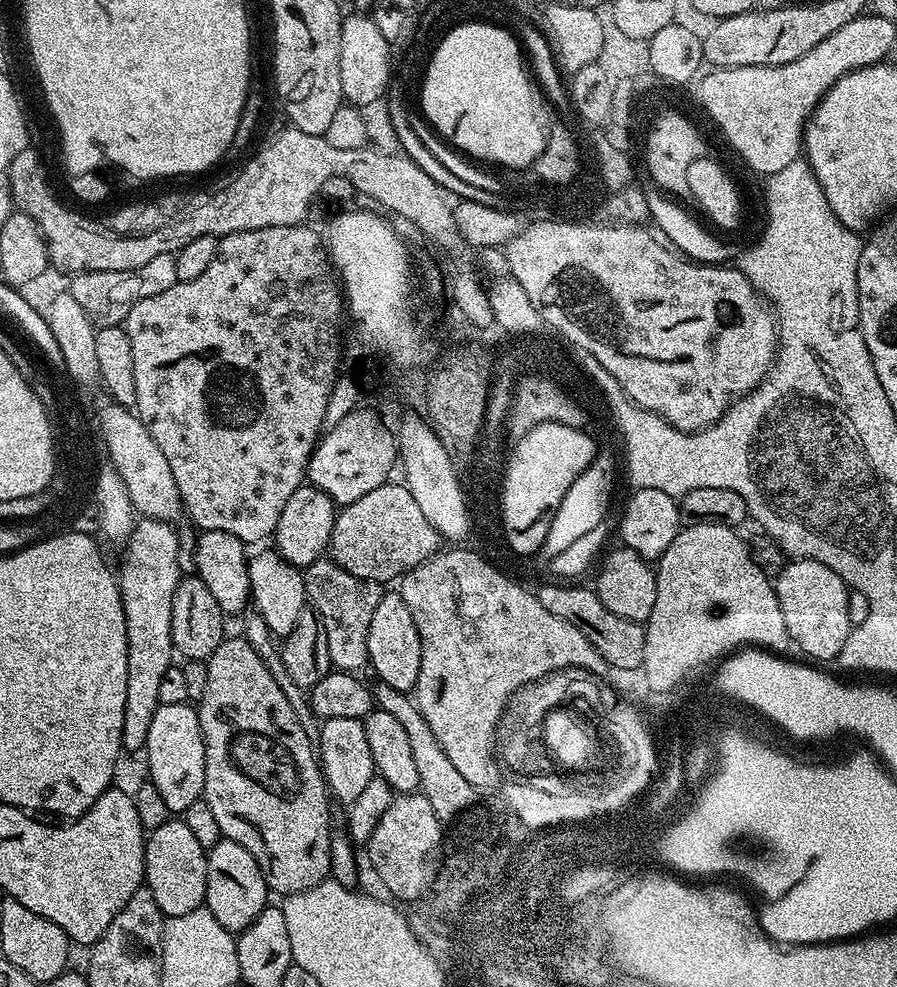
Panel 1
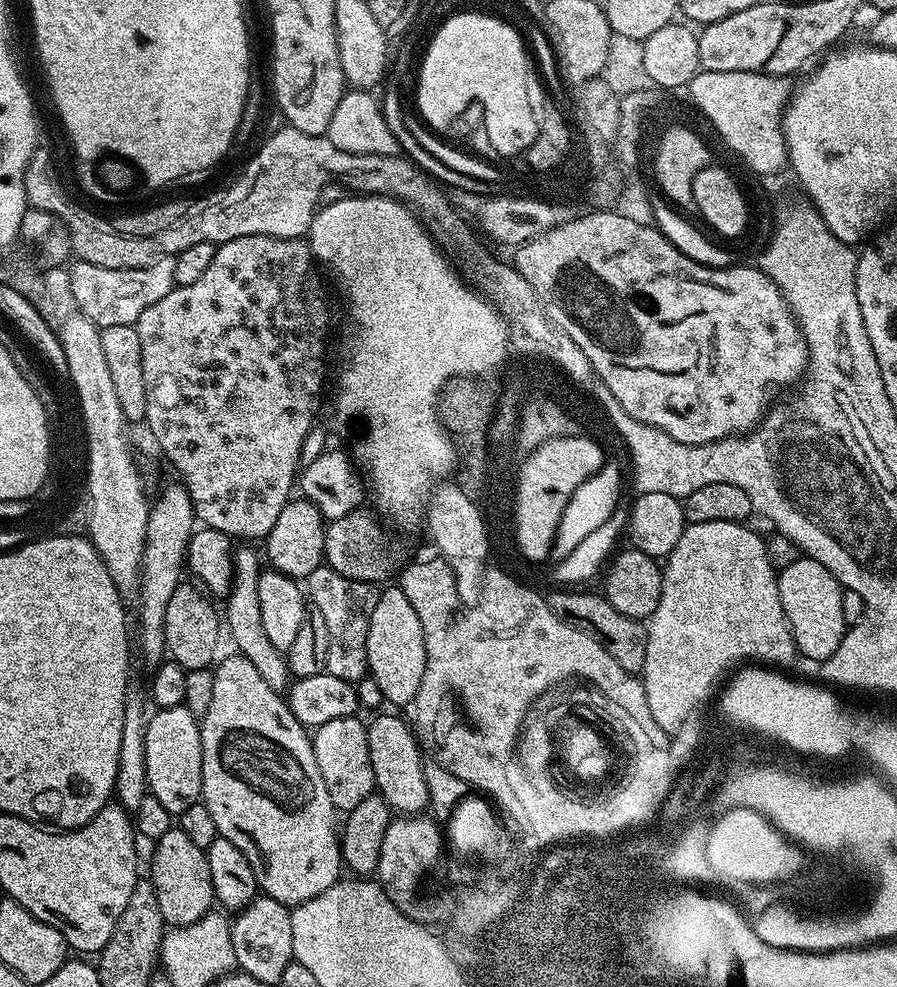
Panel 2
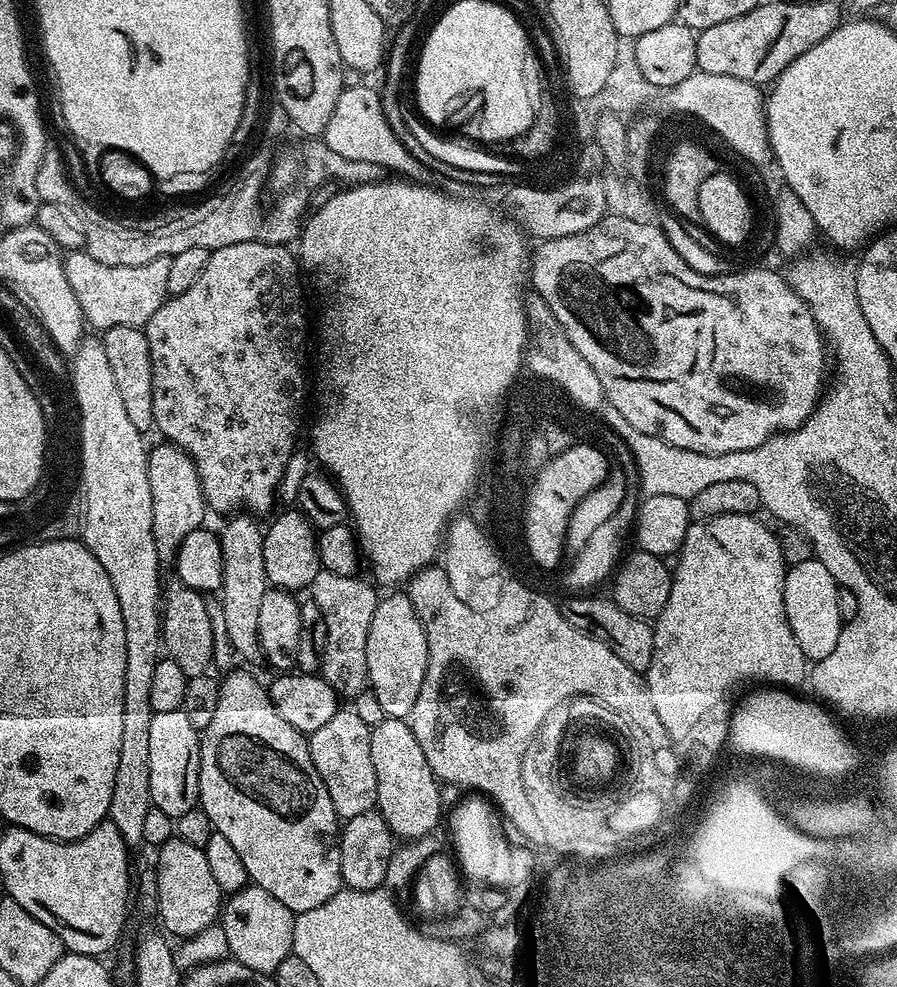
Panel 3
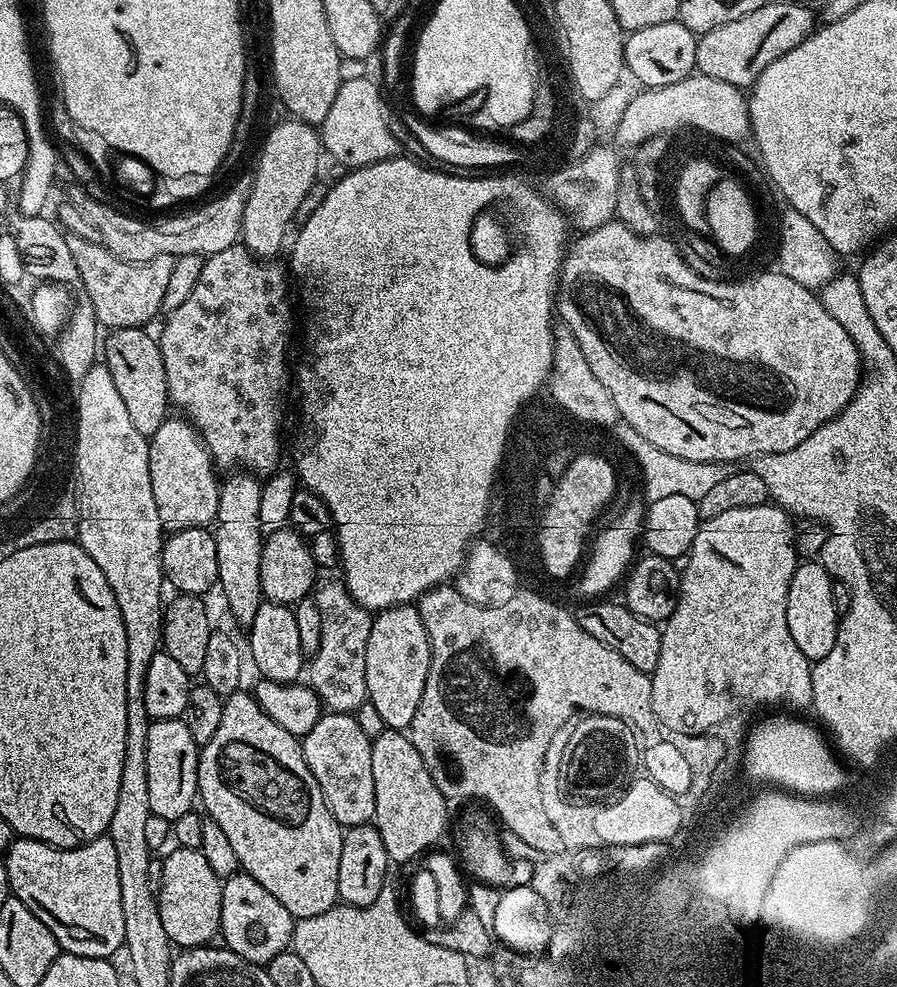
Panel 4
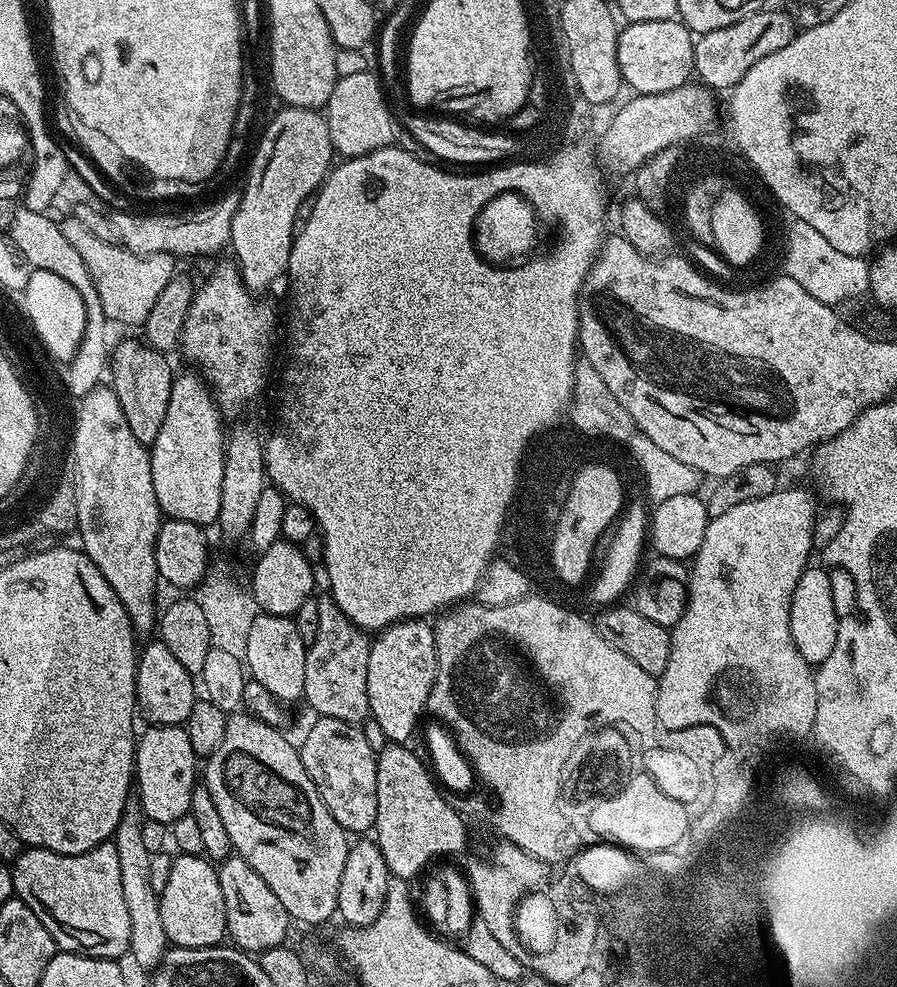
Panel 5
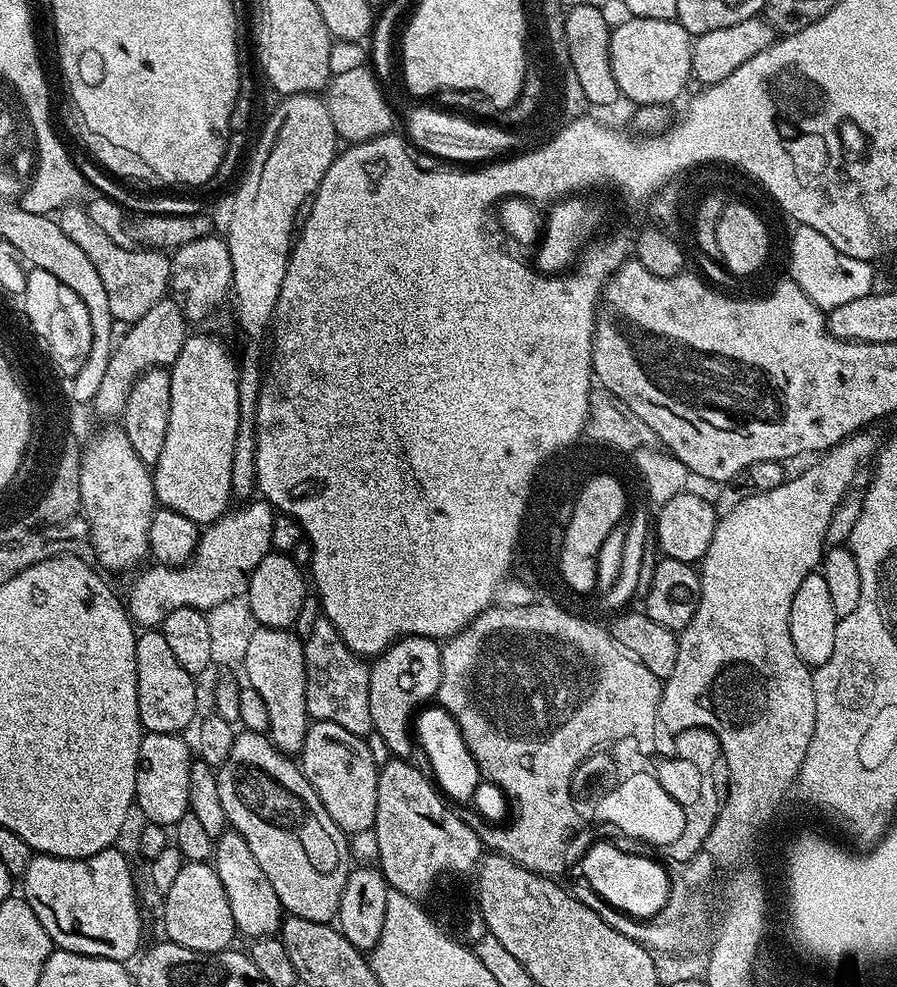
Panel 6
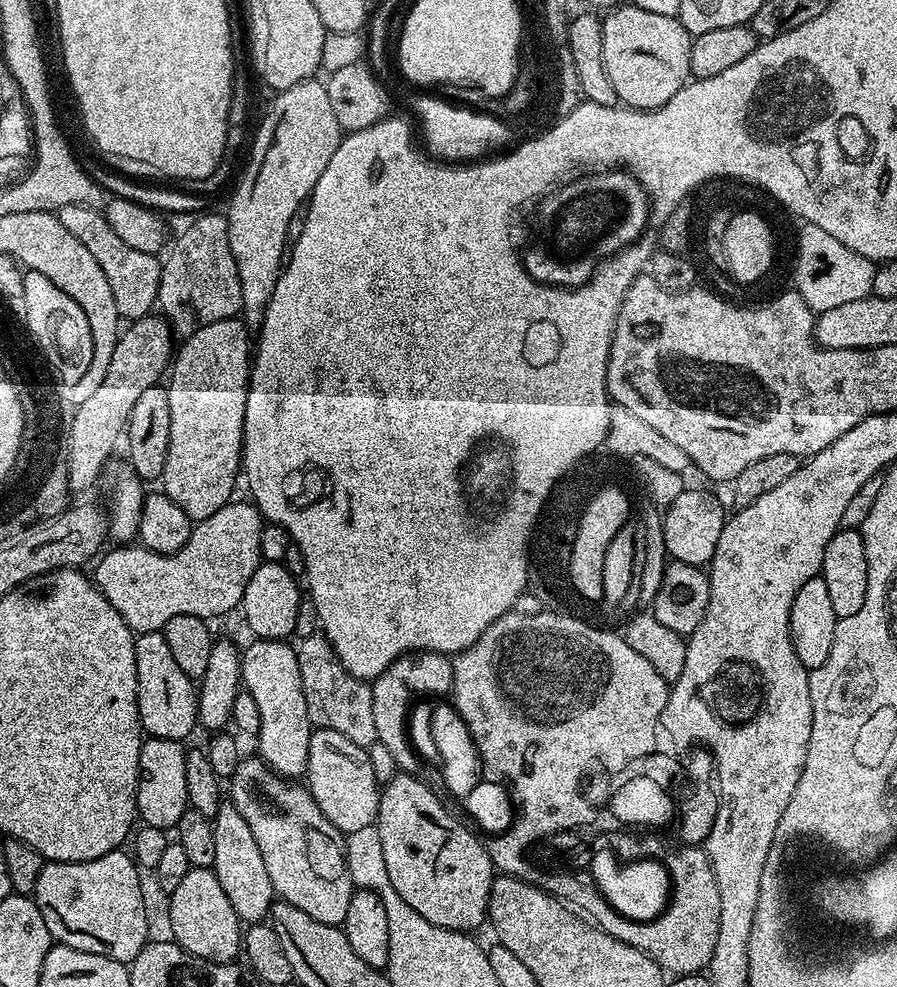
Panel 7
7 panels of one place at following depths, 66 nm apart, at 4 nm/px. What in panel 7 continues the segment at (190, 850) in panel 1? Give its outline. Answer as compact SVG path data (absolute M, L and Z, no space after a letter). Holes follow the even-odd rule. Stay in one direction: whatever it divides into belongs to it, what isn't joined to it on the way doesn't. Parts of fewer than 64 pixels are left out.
M191 867L169 900L173 938L180 947L214 963L232 962L241 955L242 922L238 914L234 914L234 906L230 906L230 898L226 898L211 868Z

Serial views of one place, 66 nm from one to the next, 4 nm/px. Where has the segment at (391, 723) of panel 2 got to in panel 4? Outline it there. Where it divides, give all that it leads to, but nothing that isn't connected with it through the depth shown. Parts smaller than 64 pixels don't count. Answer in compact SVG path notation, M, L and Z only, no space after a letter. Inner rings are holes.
M385 728L378 738L372 741L370 750L370 767L374 773L374 821L378 834L382 834L382 842L386 842L386 854L393 865L404 864L415 856L423 857L429 850L435 849L436 844L444 836L448 828L448 807L439 786L430 778L430 770L418 754L411 735L395 728Z

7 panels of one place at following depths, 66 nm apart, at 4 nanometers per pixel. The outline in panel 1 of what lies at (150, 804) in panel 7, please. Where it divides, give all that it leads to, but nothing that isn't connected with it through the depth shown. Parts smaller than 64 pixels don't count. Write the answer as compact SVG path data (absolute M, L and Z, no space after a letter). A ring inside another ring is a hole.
M191 703L161 704L150 722L146 759L151 784L166 802L169 813L183 814L204 795L206 746L200 713Z

